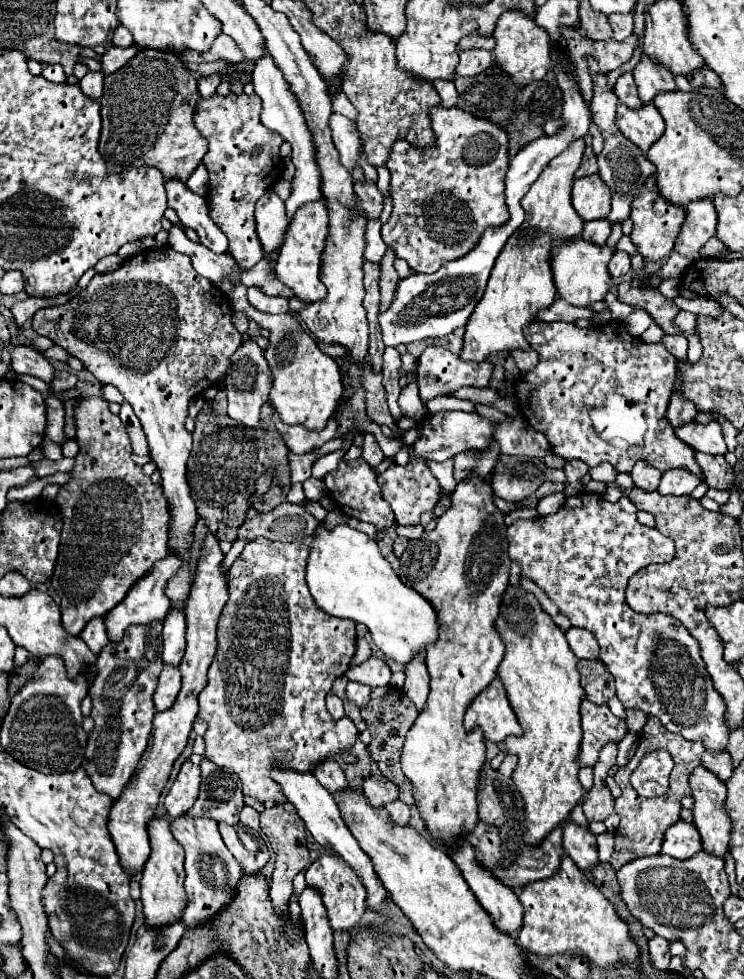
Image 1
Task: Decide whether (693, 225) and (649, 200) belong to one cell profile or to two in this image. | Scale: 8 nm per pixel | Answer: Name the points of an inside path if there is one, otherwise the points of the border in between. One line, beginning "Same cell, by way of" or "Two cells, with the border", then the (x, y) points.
Two cells, with the border (674, 250), (675, 239), (677, 239), (677, 235), (679, 235), (681, 225), (684, 221), (684, 216), (686, 215), (685, 208)

